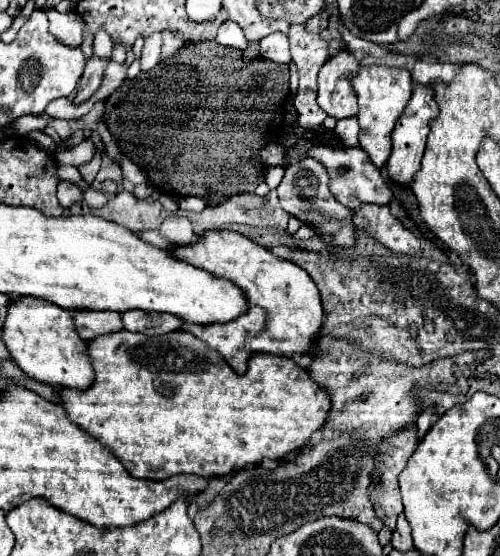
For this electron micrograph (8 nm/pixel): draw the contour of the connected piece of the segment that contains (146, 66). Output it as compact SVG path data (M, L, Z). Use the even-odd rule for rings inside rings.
M153 33L151 37L145 39L143 51L141 51L141 69L143 71L149 71L159 63L161 45L163 45L163 35L161 33Z

